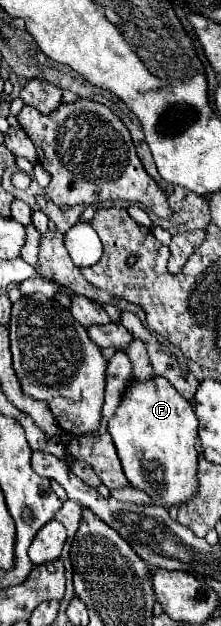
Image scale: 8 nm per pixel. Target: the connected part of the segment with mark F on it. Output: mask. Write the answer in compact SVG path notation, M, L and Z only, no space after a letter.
M161 376L131 380L121 404L109 420L123 472L133 488L145 490L157 506L187 502L197 490L197 416L193 406L181 398Z

